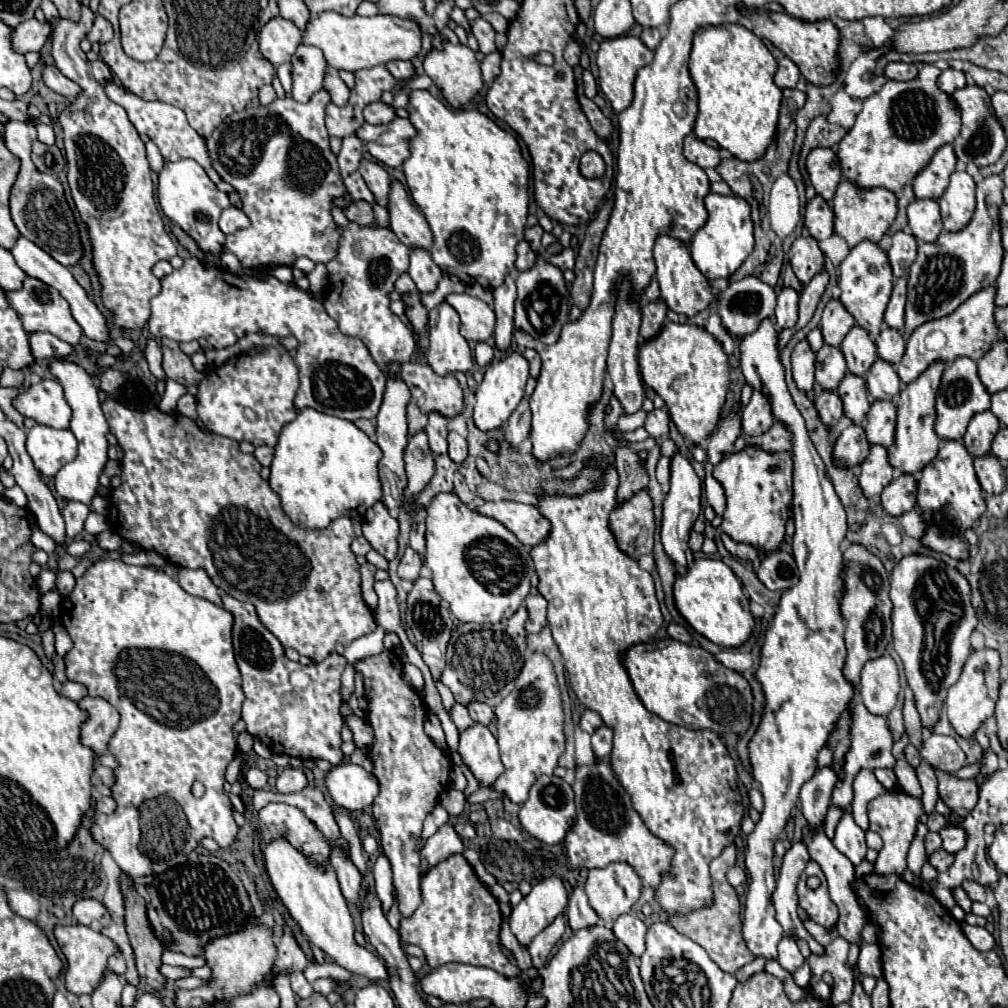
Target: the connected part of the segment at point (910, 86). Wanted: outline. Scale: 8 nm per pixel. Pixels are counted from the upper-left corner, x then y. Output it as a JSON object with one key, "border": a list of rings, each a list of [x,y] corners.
{"border":[[[925,63],[915,79],[911,81],[889,79],[877,93],[873,93],[863,101],[863,109],[857,115],[853,129],[849,129],[849,133],[843,137],[837,149],[843,175],[849,181],[867,189],[885,187],[889,191],[899,191],[905,183],[913,181],[913,177],[925,167],[925,163],[929,163],[929,159],[941,145],[953,143],[953,139],[959,135],[961,129],[961,113],[953,103],[953,99],[937,87],[939,73],[941,73],[939,67]]]}

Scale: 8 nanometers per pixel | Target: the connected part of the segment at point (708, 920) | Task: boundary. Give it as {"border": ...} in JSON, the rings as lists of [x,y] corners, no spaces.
{"border":[[[729,843],[719,857],[715,857],[711,861],[711,879],[713,879],[713,901],[701,909],[695,909],[695,911],[689,911],[689,913],[675,913],[671,915],[669,923],[685,937],[693,939],[697,945],[701,945],[709,957],[721,967],[721,971],[725,973],[735,973],[739,967],[743,967],[745,963],[753,961],[755,957],[751,955],[751,951],[745,947],[745,941],[741,937],[741,909],[739,909],[739,899],[737,899],[737,893],[735,889],[727,883],[725,879],[725,873],[729,867],[735,865],[735,855],[737,855],[737,849],[735,849],[735,843]]]}

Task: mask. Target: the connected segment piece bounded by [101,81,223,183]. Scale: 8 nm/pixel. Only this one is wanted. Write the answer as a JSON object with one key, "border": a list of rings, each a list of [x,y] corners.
{"border":[[[101,81],[101,87],[103,87],[105,95],[107,95],[111,101],[119,103],[121,107],[125,107],[125,111],[127,111],[131,123],[135,125],[135,129],[137,129],[139,133],[147,133],[149,139],[161,149],[161,153],[163,153],[165,159],[173,159],[173,161],[185,159],[185,157],[195,159],[195,161],[205,169],[205,173],[209,175],[209,179],[211,179],[213,183],[221,183],[221,181],[223,181],[221,175],[215,171],[215,167],[213,167],[213,163],[211,163],[211,157],[209,157],[205,139],[187,123],[185,113],[183,113],[179,107],[169,105],[169,103],[161,103],[161,101],[145,101],[145,99],[133,95],[131,91],[123,89],[117,81]]]}

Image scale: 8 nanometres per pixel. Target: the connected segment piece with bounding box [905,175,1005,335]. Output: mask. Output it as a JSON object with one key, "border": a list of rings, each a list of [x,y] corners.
{"border":[[[989,175],[977,185],[977,207],[971,221],[959,231],[941,231],[935,243],[919,243],[917,259],[911,265],[907,283],[907,307],[905,307],[905,333],[909,335],[919,325],[953,313],[965,299],[997,281],[1003,263],[1001,243],[1001,219],[999,209],[1003,205],[1003,179],[1001,175]]]}

